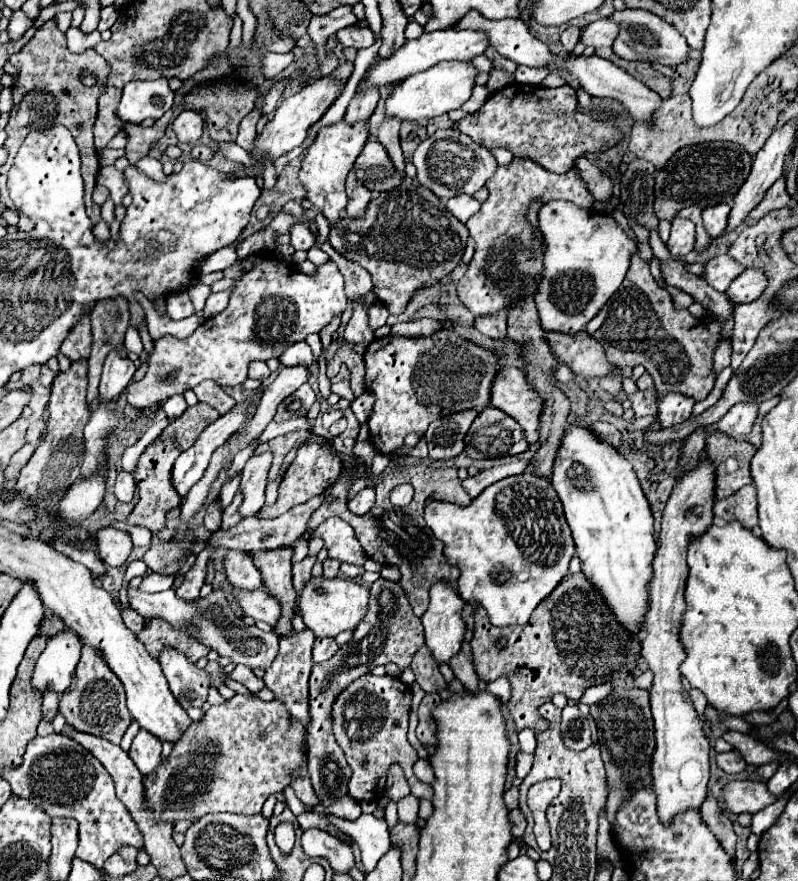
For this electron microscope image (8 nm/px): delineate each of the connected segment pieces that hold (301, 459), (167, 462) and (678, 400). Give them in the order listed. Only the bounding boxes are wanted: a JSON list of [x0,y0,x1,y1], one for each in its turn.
[[257,439,343,519],[127,437,181,533],[659,393,695,429]]

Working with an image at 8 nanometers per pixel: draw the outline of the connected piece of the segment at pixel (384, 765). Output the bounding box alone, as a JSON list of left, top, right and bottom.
[333,673,433,801]

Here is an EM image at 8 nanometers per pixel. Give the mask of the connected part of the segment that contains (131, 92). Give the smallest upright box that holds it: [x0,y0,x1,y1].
[117,79,175,123]

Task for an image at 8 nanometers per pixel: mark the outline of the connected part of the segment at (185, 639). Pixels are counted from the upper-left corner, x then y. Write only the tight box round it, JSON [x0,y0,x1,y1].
[137,619,209,663]

